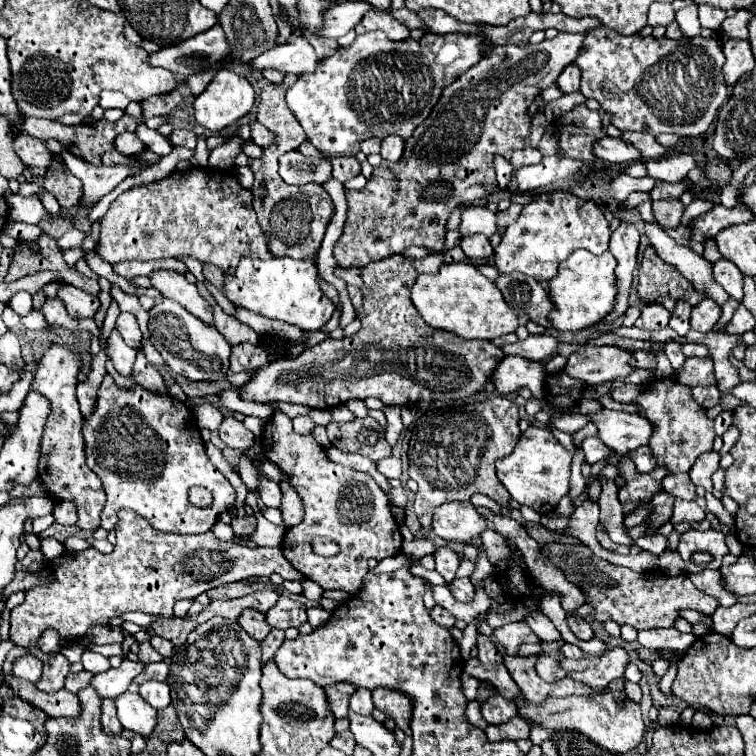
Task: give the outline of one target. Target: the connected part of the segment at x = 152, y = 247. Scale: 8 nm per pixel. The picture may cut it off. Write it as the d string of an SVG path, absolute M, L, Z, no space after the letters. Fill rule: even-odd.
M191 167L165 179L133 187L121 193L101 219L97 253L103 261L149 261L189 255L201 263L213 263L225 273L235 273L243 257L273 259L265 233L251 205L253 195L241 187L233 171Z

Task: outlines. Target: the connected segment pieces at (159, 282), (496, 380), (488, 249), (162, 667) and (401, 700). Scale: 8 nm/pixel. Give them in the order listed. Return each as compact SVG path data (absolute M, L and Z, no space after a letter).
M157 271L151 273L151 285L159 289L163 297L181 303L191 315L199 317L203 323L213 325L213 307L183 275L175 271Z
M509 355L501 365L497 365L497 373L493 373L493 385L499 393L507 395L517 391L521 385L529 387L533 397L541 399L545 383L545 367L541 361L531 361L519 355Z
M475 234L463 237L459 241L461 249L465 251L465 255L471 259L471 261L481 261L481 259L489 259L491 253L493 253L493 247L489 243L489 237L485 237L483 234Z
M161 661L161 663L147 665L143 671L145 671L145 673L141 673L141 675L137 675L137 677L133 679L135 685L141 685L141 683L151 681L151 679L155 679L155 681L165 681L165 679L167 679L167 673L169 673L169 665L167 665L167 661Z
M379 687L373 691L373 701L375 707L385 711L387 715L391 715L397 723L397 727L401 727L407 735L411 735L409 731L409 723L411 723L411 709L413 709L413 701L409 695L401 695L395 689L389 687Z

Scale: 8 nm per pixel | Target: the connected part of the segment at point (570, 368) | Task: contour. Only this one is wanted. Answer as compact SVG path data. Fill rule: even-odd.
M587 343L569 355L565 371L571 377L577 377L587 385L595 387L603 381L629 377L635 371L635 367L629 365L633 353L635 353L633 349L625 349L617 345L593 347Z

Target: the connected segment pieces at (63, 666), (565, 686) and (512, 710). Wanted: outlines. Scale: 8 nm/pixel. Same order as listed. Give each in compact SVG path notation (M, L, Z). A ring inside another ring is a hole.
M59 653L57 657L53 657L53 661L49 661L49 665L43 665L43 677L37 683L37 687L43 689L45 693L55 693L63 689L67 673L69 673L69 661Z
M505 655L505 667L509 669L513 681L519 685L521 693L529 701L541 703L549 695L561 697L561 695L589 695L589 693L593 693L593 689L585 689L583 685L577 685L577 681L571 681L571 679L563 679L557 683L545 683L537 675L535 663L537 663L535 655L529 655L529 657Z
M493 695L481 705L481 715L485 717L487 723L501 725L501 723L507 723L513 717L517 717L517 705L501 695Z

